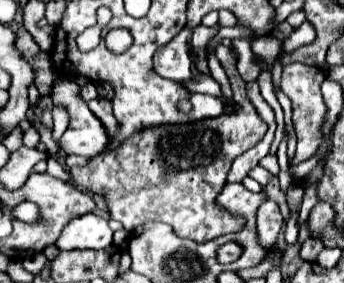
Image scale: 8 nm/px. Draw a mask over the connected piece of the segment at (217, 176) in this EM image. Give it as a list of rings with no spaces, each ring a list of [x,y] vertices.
[[[218,44],[214,52],[234,90],[238,108],[232,114],[186,122],[180,126],[162,124],[142,128],[126,138],[118,148],[110,148],[110,142],[120,132],[120,124],[112,114],[112,102],[102,96],[90,100],[88,108],[102,122],[108,136],[108,146],[104,154],[94,156],[86,166],[70,168],[72,184],[80,190],[104,196],[112,220],[122,222],[126,230],[134,230],[146,220],[160,220],[170,224],[180,238],[206,242],[228,232],[238,232],[246,224],[242,216],[218,206],[216,196],[226,184],[234,158],[256,146],[264,138],[268,124],[256,114],[256,108],[246,96],[246,82],[236,70],[238,56],[234,46]]]

